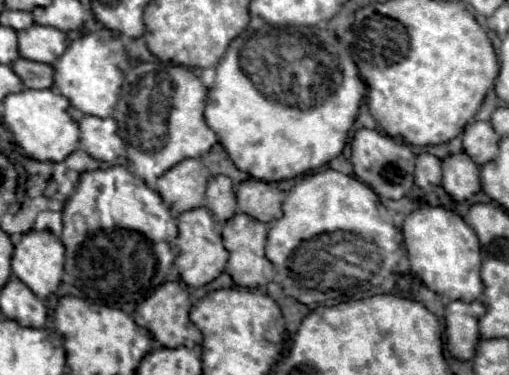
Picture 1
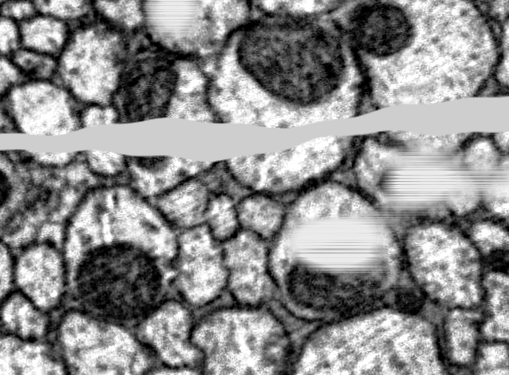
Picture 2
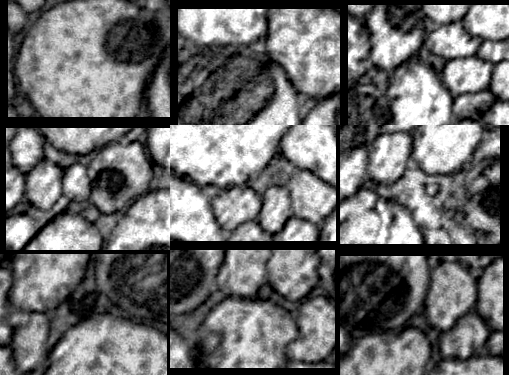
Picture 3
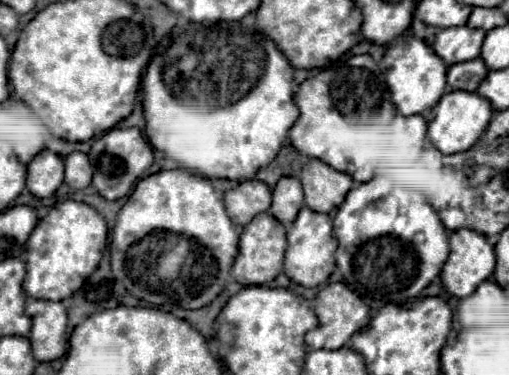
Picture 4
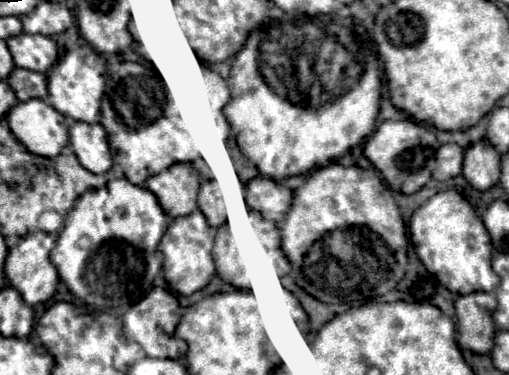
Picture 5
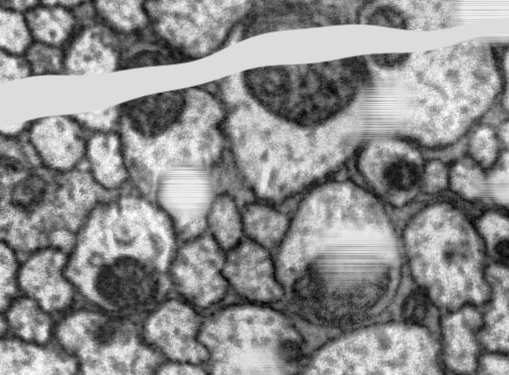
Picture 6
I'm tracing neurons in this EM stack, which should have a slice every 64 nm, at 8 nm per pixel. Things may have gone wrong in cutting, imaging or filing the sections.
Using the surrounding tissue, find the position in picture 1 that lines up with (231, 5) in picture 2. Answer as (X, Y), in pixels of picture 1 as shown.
(231, 13)

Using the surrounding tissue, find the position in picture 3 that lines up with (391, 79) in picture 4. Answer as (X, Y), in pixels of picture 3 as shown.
(395, 107)

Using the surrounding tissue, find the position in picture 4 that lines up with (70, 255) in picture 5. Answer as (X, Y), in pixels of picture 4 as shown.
(430, 251)

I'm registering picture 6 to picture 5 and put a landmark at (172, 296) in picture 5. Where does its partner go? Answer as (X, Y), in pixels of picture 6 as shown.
(188, 307)

